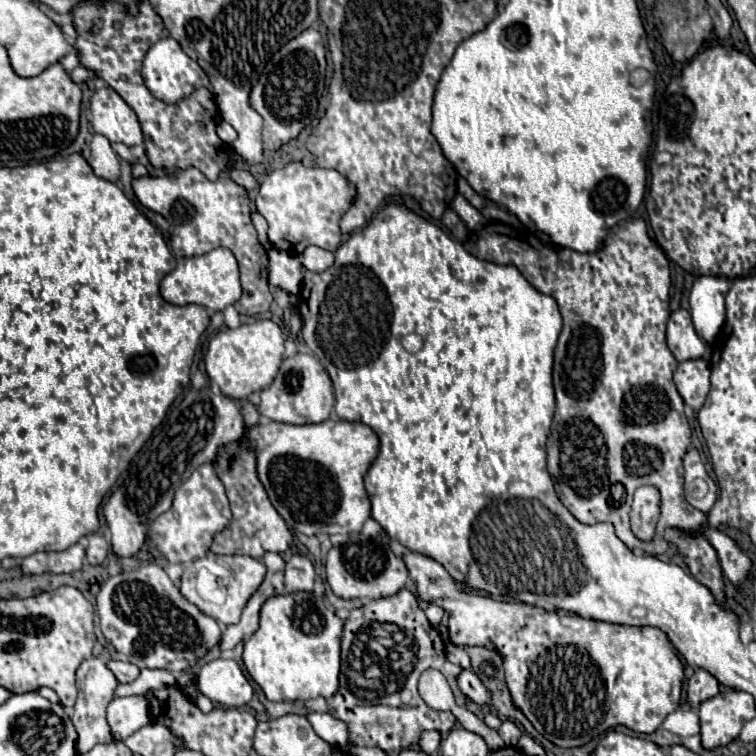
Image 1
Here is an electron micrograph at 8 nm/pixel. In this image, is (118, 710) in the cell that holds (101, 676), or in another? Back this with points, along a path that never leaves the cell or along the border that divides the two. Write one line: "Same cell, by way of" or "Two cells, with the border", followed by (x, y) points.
Two cells, with the border (113, 740), (111, 728), (107, 721), (107, 707), (110, 705), (110, 702), (115, 697)

